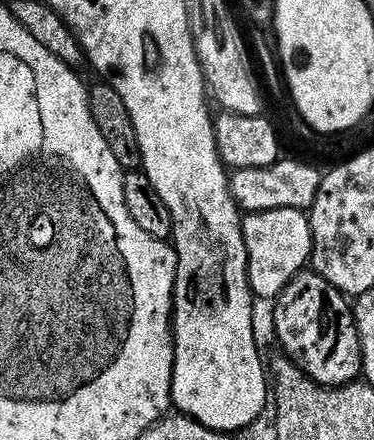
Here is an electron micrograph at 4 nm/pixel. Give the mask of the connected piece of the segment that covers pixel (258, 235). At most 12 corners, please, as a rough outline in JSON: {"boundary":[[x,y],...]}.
{"boundary":[[304,210],[248,212],[251,291],[273,296],[313,246]]}

